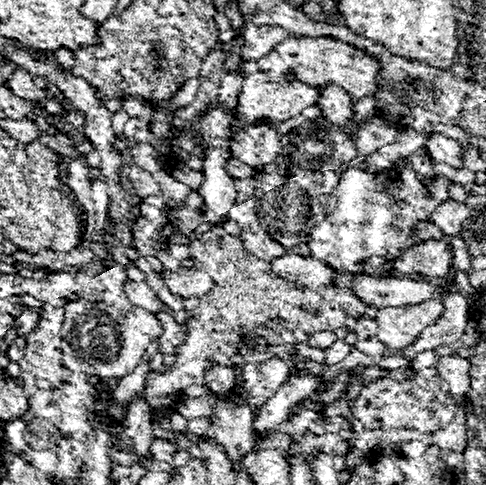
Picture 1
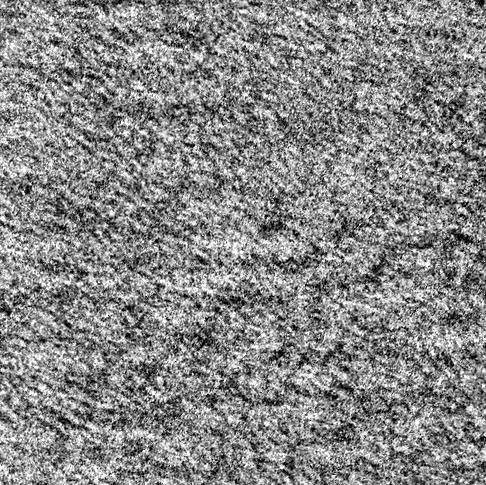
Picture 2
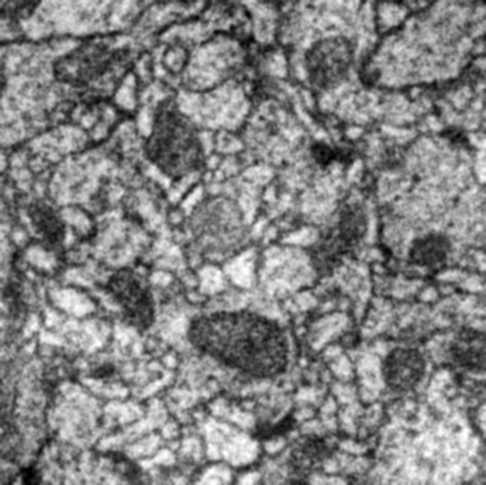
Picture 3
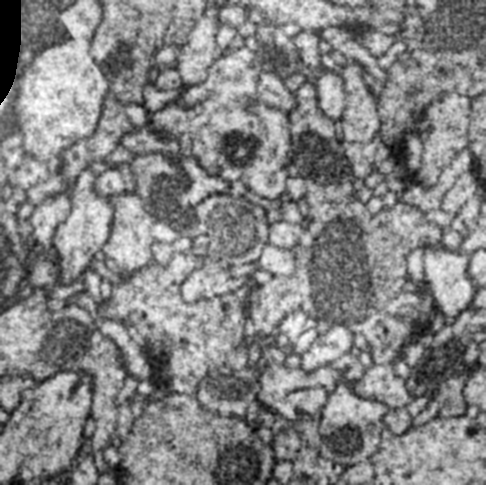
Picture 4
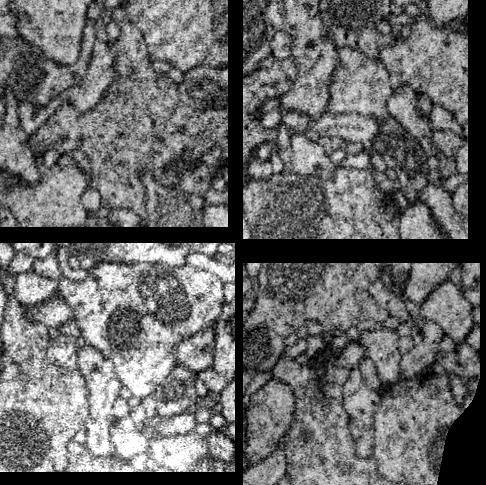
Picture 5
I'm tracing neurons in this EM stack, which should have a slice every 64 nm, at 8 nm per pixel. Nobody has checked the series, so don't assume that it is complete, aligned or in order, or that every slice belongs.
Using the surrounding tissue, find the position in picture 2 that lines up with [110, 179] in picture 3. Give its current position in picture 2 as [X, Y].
[389, 174]

